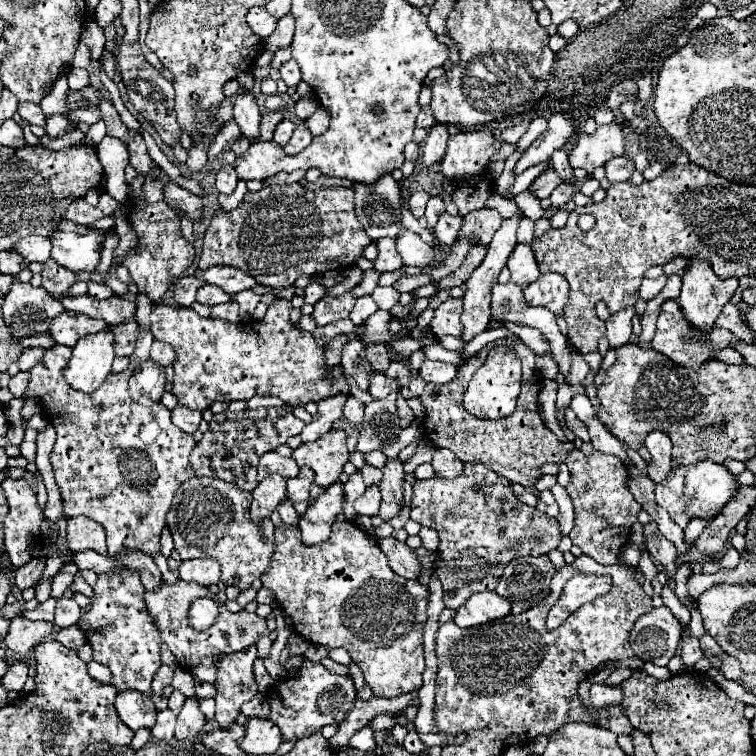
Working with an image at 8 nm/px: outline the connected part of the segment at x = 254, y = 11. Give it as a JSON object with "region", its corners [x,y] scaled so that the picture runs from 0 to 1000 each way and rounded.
{"region":[[[333,9],[325,20],[325,28],[331,33],[331,38],[344,49],[352,52],[362,38],[365,38],[365,25],[360,20],[352,17],[349,9]]]}

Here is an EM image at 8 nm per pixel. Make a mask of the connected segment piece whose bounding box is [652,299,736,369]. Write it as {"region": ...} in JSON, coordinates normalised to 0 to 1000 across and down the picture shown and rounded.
{"region":[[[886,396],[886,398],[881,398],[881,401],[873,406],[870,435],[868,435],[868,443],[865,443],[865,451],[862,451],[862,462],[878,467],[881,472],[886,472],[886,475],[889,475],[892,480],[897,480],[897,483],[905,483],[905,485],[910,485],[910,488],[926,488],[934,478],[944,475],[944,464],[952,464],[952,462],[958,462],[958,459],[974,459],[968,451],[971,451],[971,443],[968,443],[963,435],[955,435],[955,433],[950,433],[950,430],[944,430],[944,435],[931,435],[931,438],[918,435],[918,433],[907,425],[907,419],[905,419],[905,414],[902,414],[897,398]]]}

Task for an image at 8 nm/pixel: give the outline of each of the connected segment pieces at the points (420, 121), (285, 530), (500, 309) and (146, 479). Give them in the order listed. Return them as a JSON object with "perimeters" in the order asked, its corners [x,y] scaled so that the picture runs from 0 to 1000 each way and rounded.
{"perimeters":[[[[563,139],[563,142],[558,142],[558,147],[556,147],[553,157],[550,157],[550,168],[569,171],[574,163],[577,163],[577,157],[574,157],[574,152],[571,152],[571,144],[569,144],[566,139]]],[[[444,689],[437,713],[413,724],[399,721],[394,697],[373,692],[365,697],[362,708],[365,731],[357,753],[344,763],[344,769],[362,784],[365,795],[384,816],[386,829],[418,853],[429,853],[434,858],[455,856],[463,861],[497,922],[526,922],[545,911],[556,911],[561,888],[558,832],[563,824],[566,779],[556,769],[526,763],[513,750],[513,737],[500,724],[500,716],[466,689]]],[[[656,374],[653,382],[651,382],[651,422],[653,425],[661,425],[661,427],[683,427],[683,430],[701,430],[706,435],[714,435],[714,440],[722,446],[722,451],[728,451],[728,459],[730,459],[730,470],[733,475],[738,478],[741,483],[741,493],[749,499],[754,493],[754,485],[757,485],[757,470],[759,470],[759,459],[754,459],[751,448],[743,443],[743,438],[738,435],[735,430],[735,419],[733,414],[728,414],[725,409],[712,409],[712,406],[701,406],[696,403],[693,393],[690,393],[690,382],[680,374],[669,374],[669,377],[661,377]]],[[[183,390],[180,403],[185,443],[169,488],[140,499],[140,507],[124,520],[106,520],[85,501],[85,488],[95,472],[95,462],[87,456],[69,456],[40,488],[42,501],[32,520],[32,528],[48,528],[53,533],[61,557],[74,567],[74,586],[66,610],[87,681],[111,681],[130,689],[140,702],[143,734],[148,737],[167,726],[183,726],[193,734],[209,731],[212,702],[220,694],[228,657],[246,634],[257,631],[251,599],[259,583],[254,575],[241,573],[228,562],[225,544],[217,536],[206,533],[190,538],[172,528],[169,501],[183,480],[198,475],[198,456],[204,451],[196,438],[198,396]]]]}

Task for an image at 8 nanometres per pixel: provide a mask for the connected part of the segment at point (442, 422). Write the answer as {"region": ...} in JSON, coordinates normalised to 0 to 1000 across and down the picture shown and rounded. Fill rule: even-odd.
{"region":[[[690,451],[677,452],[684,471],[690,471],[690,517],[683,530],[683,544],[675,552],[664,552],[661,557],[635,554],[616,546],[611,536],[614,509],[574,509],[563,507],[561,520],[556,522],[563,554],[561,554],[561,578],[577,591],[593,591],[608,610],[614,612],[640,612],[659,628],[669,631],[677,639],[688,639],[693,644],[706,644],[717,631],[714,618],[720,612],[746,612],[749,604],[759,597],[759,586],[743,586],[717,557],[712,541],[712,517],[714,499],[709,496],[708,467]]]}

